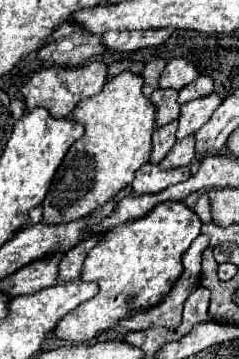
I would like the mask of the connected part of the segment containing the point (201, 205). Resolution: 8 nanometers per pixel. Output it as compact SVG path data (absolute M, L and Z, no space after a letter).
M205 194L197 200L193 212L199 216L199 220L203 220L203 224L209 224L209 222L211 222L211 214L209 214L209 198L207 198Z

